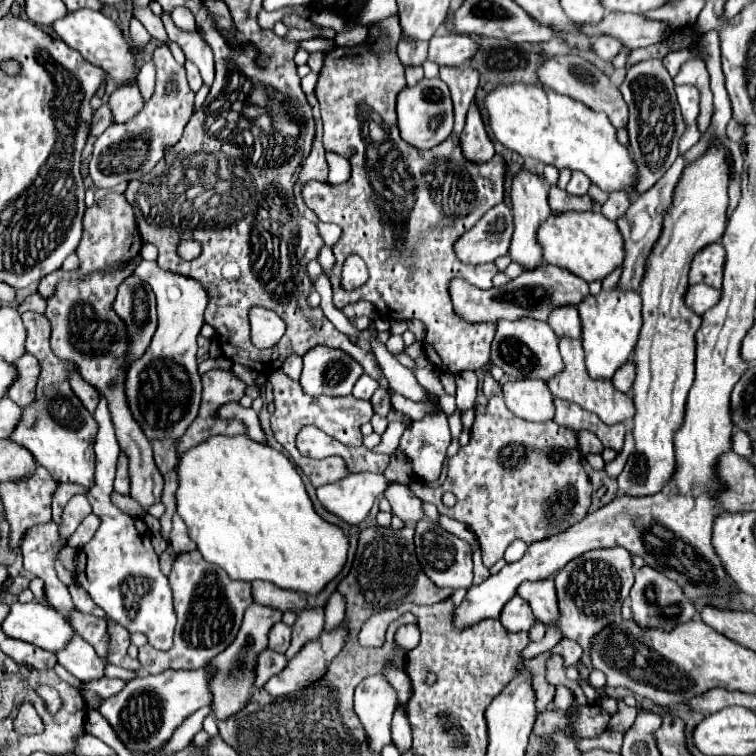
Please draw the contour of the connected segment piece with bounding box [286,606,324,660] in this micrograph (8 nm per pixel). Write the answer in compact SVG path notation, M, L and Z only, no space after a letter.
M304 608L298 618L296 624L292 626L292 644L286 650L288 660L308 642L320 636L320 632L324 630L324 608Z

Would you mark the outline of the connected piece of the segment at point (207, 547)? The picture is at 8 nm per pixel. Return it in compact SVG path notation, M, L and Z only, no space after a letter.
M238 434L238 436L210 436L208 440L204 440L202 444L188 448L186 452L182 452L180 456L180 464L176 468L178 472L178 490L176 490L176 512L180 514L180 518L184 520L184 524L188 526L188 536L196 542L198 552L202 554L202 558L210 564L218 564L232 580L244 580L244 582L252 582L252 580L268 580L280 588L286 590L294 590L294 592L306 592L306 594L318 594L344 566L346 562L346 554L348 554L348 538L344 536L344 532L328 522L324 522L312 508L312 502L306 494L306 488L302 484L300 474L296 472L294 464L276 448L250 440L246 434Z

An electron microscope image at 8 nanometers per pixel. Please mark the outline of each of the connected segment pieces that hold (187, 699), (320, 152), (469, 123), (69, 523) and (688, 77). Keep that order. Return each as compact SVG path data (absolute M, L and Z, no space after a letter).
M204 666L198 670L166 670L160 674L138 676L128 680L116 696L104 700L100 712L128 750L148 752L162 746L192 712L212 704L210 682L214 674L214 666Z
M310 98L310 106L314 110L316 116L316 136L314 136L314 144L312 150L308 154L308 158L302 164L302 172L300 178L296 182L298 188L304 188L306 182L310 180L318 180L318 182L326 182L328 180L328 162L324 158L324 146L322 146L322 124L320 124L320 112L318 112L318 102L314 98Z
M474 104L468 110L468 118L466 118L464 132L460 136L460 144L462 144L462 154L472 164L484 164L486 160L494 158L494 144L490 142L482 116Z
M74 496L66 506L62 514L62 526L60 526L60 536L68 540L68 536L78 528L78 524L92 512L90 502L86 496Z
M692 60L692 62L686 62L678 76L673 78L675 85L684 85L684 84L694 84L694 86L706 86L708 82L708 72L706 72L706 66L702 60Z

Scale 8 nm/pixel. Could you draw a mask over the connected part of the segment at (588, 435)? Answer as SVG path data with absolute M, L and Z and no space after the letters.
M580 430L576 432L576 435L578 436L580 454L582 454L583 458L588 454L602 454L604 446L595 434L588 430Z

